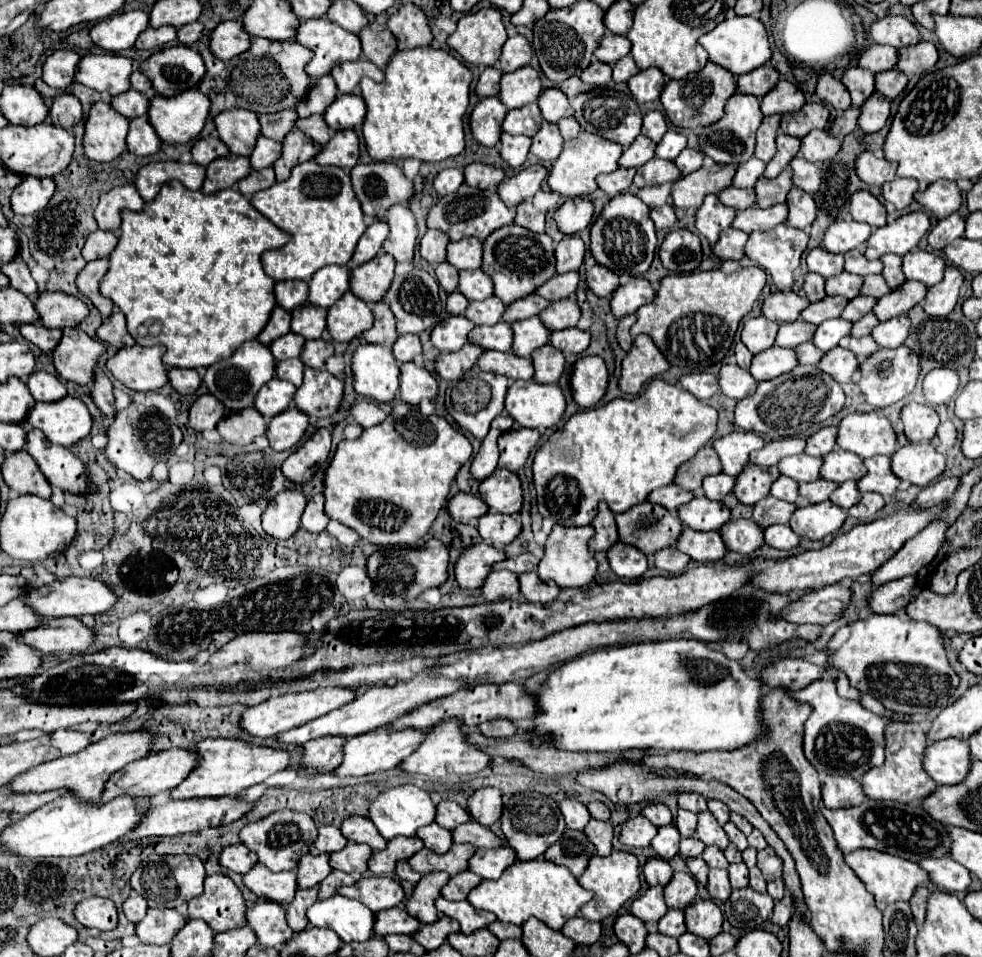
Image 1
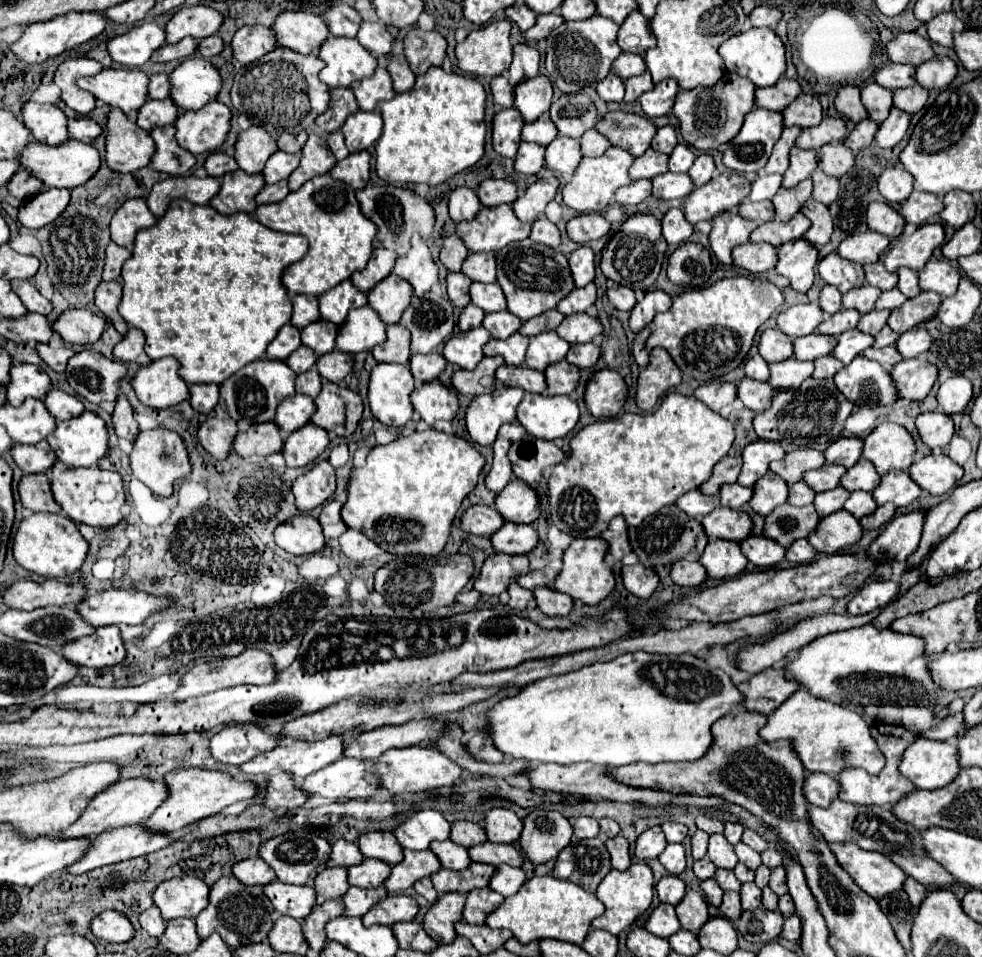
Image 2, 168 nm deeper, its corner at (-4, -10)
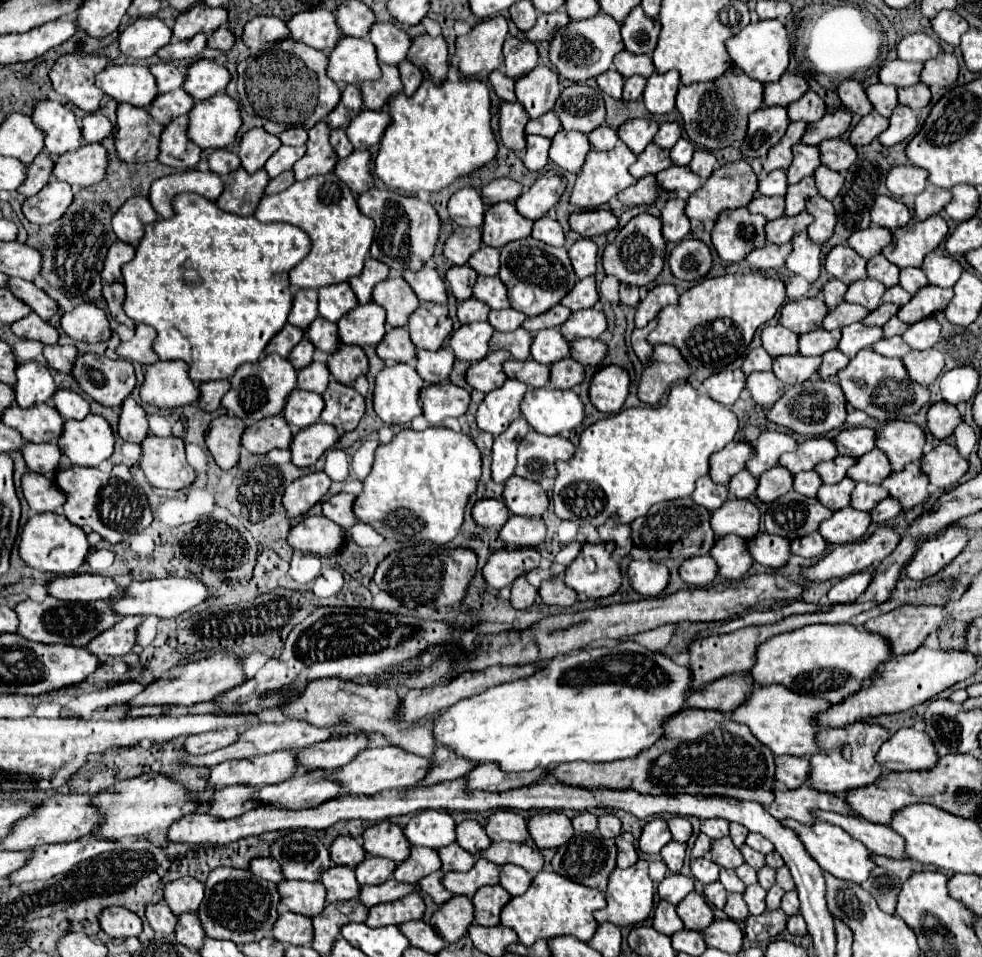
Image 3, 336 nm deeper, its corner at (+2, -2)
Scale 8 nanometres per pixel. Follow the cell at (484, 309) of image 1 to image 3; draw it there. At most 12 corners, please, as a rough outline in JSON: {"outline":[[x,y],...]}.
{"outline":[[514,308],[490,310],[494,330],[516,330],[526,316]]}

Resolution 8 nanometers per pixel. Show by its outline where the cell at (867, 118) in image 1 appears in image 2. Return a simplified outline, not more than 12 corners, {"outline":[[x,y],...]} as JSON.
{"outline":[[892,108],[876,144],[894,148],[908,134],[910,114]]}

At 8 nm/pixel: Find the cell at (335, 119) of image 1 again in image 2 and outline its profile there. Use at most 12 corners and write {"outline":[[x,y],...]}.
{"outline":[[356,112],[342,134],[350,152],[368,150],[382,132],[378,112]]}

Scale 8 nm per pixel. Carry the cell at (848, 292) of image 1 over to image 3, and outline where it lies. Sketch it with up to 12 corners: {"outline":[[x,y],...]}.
{"outline":[[872,278],[848,286],[844,300],[872,312],[886,286]]}

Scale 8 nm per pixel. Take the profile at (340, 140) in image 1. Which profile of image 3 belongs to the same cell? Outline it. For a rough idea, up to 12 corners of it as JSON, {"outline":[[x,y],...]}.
{"outline":[[354,150],[334,174],[358,196],[374,184],[370,152]]}

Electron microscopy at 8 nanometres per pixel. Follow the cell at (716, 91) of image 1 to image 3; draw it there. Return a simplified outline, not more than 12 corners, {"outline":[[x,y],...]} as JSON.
{"outline":[[738,66],[682,84],[676,108],[688,138],[718,150],[746,136],[760,82]]}

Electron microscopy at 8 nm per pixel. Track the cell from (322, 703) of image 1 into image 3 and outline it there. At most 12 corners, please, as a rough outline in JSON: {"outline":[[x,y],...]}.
{"outline":[[236,728],[188,736],[184,748],[198,756],[238,740]]}

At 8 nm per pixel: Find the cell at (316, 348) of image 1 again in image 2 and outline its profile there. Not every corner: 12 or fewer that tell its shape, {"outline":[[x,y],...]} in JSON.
{"outline":[[332,350],[318,358],[322,378],[344,380],[354,356]]}

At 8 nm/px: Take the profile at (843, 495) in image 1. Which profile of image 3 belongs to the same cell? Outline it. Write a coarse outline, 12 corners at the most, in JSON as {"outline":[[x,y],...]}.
{"outline":[[858,482],[850,506],[870,512],[888,492]]}

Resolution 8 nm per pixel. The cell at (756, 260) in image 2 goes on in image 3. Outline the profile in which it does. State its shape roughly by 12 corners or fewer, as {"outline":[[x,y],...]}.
{"outline":[[764,244],[746,256],[754,268],[780,268],[792,244]]}

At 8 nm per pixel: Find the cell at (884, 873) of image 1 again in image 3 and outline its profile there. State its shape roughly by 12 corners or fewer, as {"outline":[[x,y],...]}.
{"outline":[[794,820],[822,870],[856,884],[868,880],[876,862],[862,842],[842,828]]}

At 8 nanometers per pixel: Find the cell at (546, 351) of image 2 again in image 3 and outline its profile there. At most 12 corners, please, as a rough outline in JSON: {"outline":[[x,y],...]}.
{"outline":[[544,328],[530,346],[530,356],[552,364],[570,354],[558,328]]}

